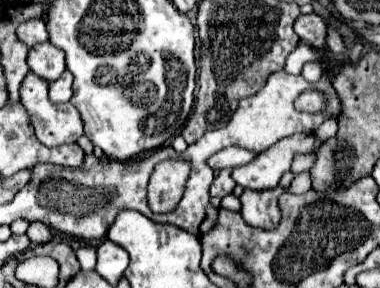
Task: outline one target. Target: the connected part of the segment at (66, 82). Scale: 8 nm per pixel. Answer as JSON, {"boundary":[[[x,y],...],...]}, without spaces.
{"boundary":[[[68,70],[50,84],[50,100],[52,102],[68,102],[72,98],[72,74]]]}

